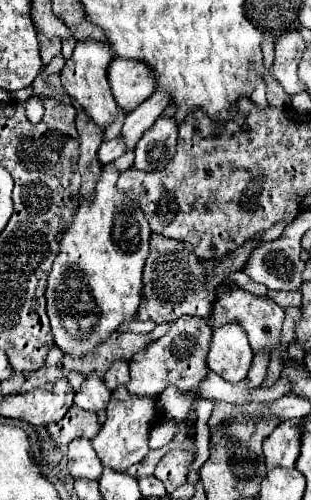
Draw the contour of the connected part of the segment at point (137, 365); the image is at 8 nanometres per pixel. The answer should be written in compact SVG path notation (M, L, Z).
M181 316L173 322L171 330L149 344L141 356L135 356L131 364L131 382L127 384L127 390L133 396L151 396L157 398L169 384L177 386L179 392L193 392L199 390L201 382L207 378L207 352L211 344L211 328L205 318L197 316Z

